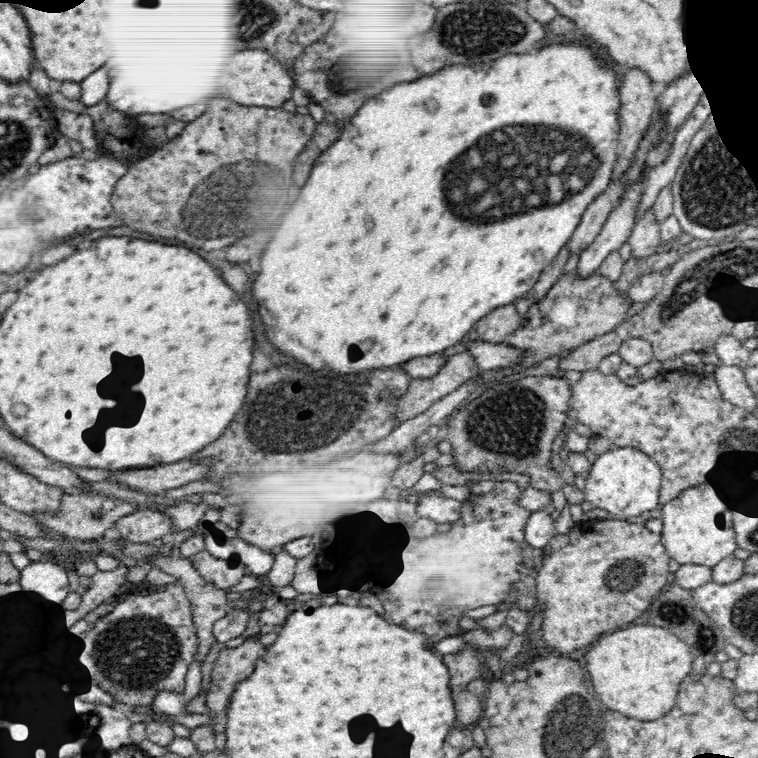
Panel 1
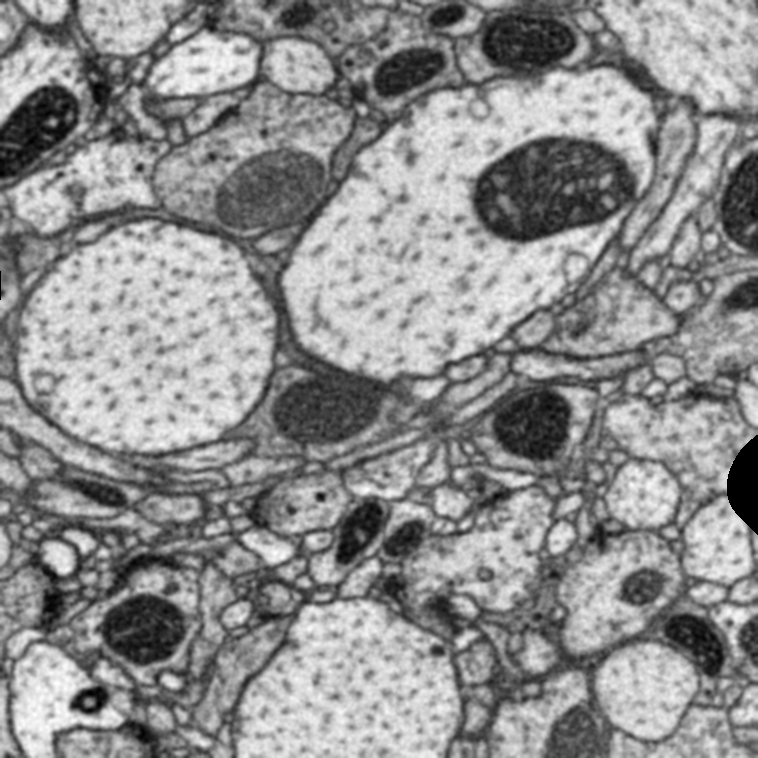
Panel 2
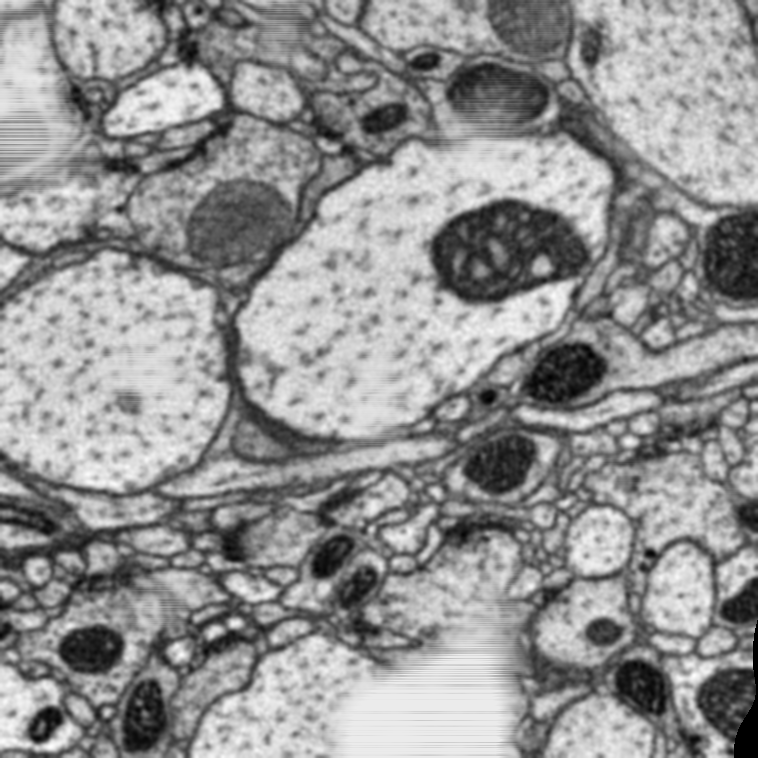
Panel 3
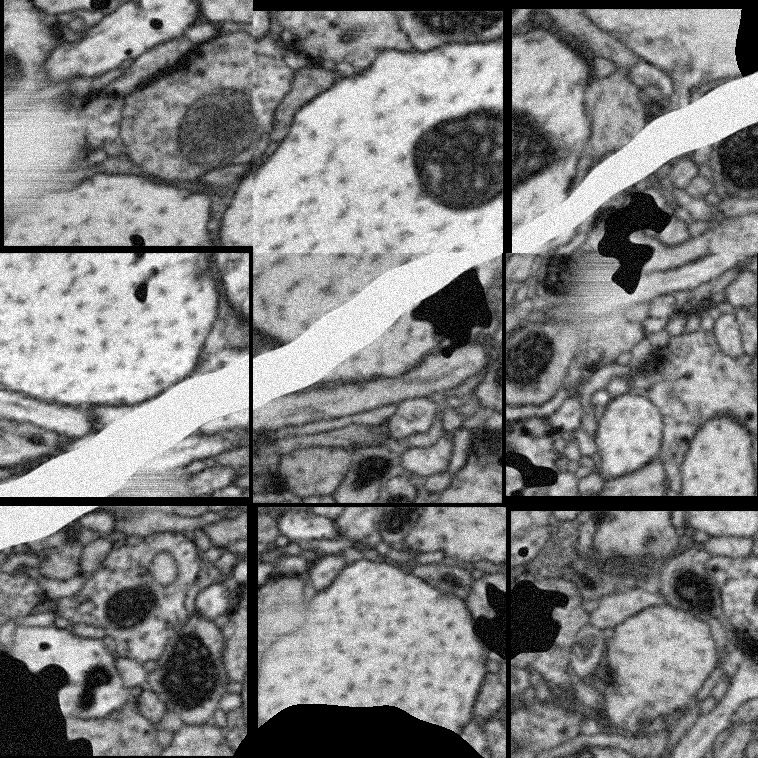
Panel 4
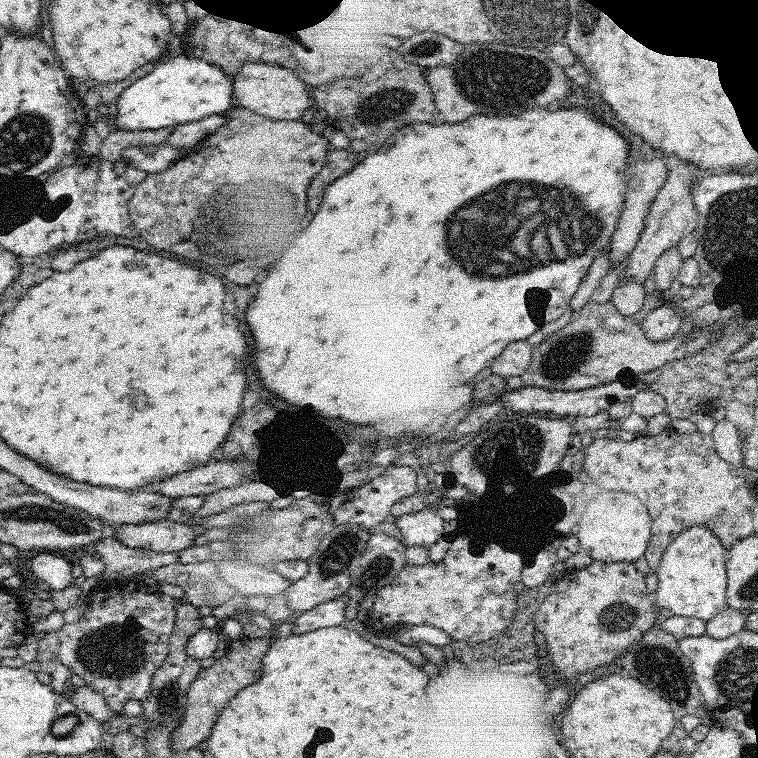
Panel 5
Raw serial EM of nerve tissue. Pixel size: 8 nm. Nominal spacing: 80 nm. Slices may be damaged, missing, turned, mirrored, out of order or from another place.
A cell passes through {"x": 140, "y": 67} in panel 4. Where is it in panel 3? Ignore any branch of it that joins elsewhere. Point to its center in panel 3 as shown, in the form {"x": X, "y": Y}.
{"x": 191, "y": 135}

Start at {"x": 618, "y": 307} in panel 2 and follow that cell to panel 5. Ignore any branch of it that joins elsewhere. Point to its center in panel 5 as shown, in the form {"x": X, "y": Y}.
{"x": 600, "y": 344}

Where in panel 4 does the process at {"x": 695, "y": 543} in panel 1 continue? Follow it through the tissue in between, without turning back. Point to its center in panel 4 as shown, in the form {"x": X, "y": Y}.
{"x": 718, "y": 481}

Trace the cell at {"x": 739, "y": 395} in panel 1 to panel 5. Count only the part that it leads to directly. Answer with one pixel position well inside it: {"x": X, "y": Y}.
{"x": 729, "y": 445}

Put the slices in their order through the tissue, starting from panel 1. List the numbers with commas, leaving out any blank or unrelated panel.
1, 2, 5, 3, 4

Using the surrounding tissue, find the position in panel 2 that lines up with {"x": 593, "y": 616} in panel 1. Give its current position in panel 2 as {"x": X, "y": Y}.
{"x": 605, "y": 631}

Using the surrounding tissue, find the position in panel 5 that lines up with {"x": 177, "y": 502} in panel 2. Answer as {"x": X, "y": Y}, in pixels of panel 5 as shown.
{"x": 151, "y": 531}

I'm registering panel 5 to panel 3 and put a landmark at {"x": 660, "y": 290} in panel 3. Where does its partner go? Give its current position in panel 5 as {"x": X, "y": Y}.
{"x": 663, "y": 268}

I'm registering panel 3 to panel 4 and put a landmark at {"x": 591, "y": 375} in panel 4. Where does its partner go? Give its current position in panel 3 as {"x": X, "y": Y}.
{"x": 567, "y": 476}

